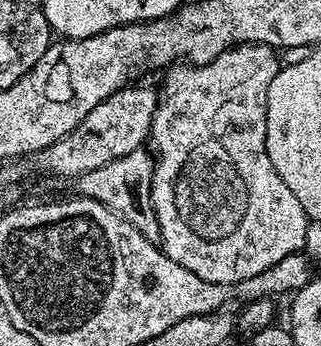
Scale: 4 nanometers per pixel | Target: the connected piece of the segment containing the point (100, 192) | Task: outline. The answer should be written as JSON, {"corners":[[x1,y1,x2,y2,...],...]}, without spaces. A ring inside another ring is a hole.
{"corners":[[140,149,125,157,117,157,117,161,109,161,109,165,101,165,101,169,93,169,89,173,78,176,78,194,84,199,92,199,113,209,113,213,129,221,129,225,137,228,144,237,155,241,159,237,159,226,155,210,151,207,151,178,154,172,155,159,152,152]]}

